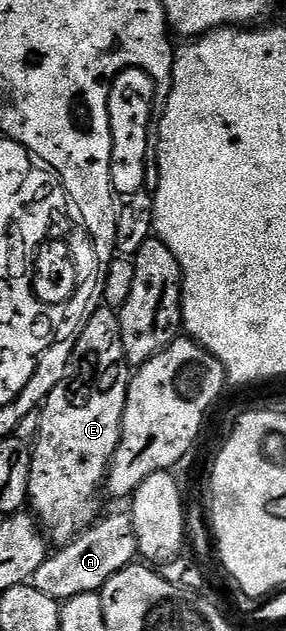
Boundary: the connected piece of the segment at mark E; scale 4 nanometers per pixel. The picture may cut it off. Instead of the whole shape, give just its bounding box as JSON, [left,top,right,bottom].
[27,305,129,545]

